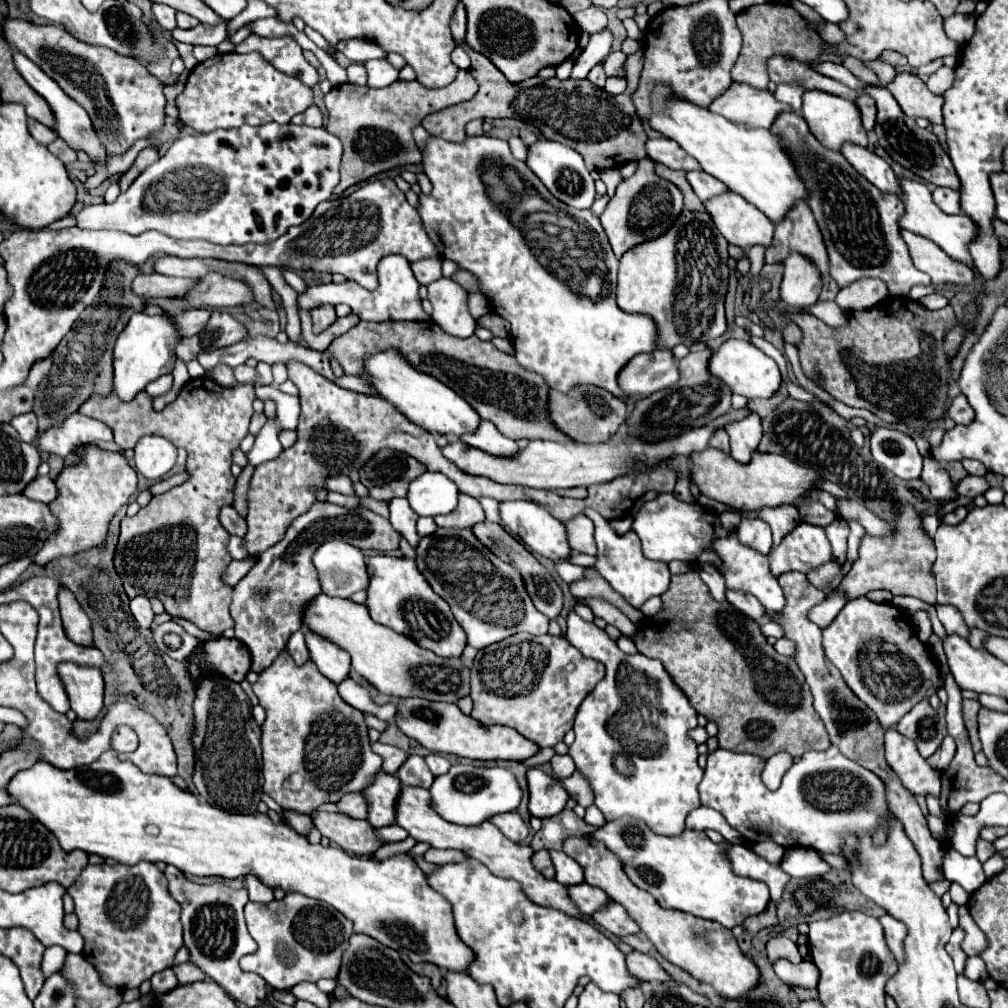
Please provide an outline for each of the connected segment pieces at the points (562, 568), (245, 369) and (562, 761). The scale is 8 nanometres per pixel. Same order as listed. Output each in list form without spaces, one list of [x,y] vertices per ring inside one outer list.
[[[561,560],[561,562],[555,562],[555,572],[559,574],[561,580],[565,582],[573,582],[573,580],[579,580],[583,576],[583,570],[567,560]]]
[[[241,364],[235,368],[235,378],[241,382],[241,384],[249,384],[253,380],[259,380],[259,374],[255,368],[247,366],[247,364]]]
[[[555,754],[551,758],[551,766],[555,770],[555,774],[559,778],[565,778],[565,776],[571,776],[575,772],[575,764],[573,764],[573,758],[567,756],[567,754]]]

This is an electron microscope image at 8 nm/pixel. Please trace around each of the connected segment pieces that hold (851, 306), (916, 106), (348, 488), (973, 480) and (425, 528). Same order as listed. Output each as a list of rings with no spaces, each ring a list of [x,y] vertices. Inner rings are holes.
[[[861,278],[841,289],[835,302],[845,311],[873,308],[888,296],[886,284],[875,278]]]
[[[897,72],[897,76],[887,84],[887,90],[899,102],[903,112],[911,118],[923,116],[933,124],[941,124],[943,96],[929,92],[925,82],[911,72]]]
[[[333,476],[327,480],[327,490],[333,490],[333,492],[339,492],[339,494],[345,494],[345,496],[353,496],[355,490],[353,490],[353,482],[349,480],[349,476]]]
[[[965,476],[959,484],[955,484],[955,492],[965,498],[975,498],[975,496],[983,494],[987,488],[989,488],[987,480],[979,478],[979,476]]]
[[[421,516],[421,518],[417,520],[417,534],[419,534],[419,536],[429,536],[429,534],[433,534],[433,530],[437,530],[437,524],[435,524],[433,518]]]

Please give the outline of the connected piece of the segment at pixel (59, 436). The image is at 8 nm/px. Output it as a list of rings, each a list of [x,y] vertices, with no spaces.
[[[69,414],[59,426],[47,428],[35,440],[35,446],[41,452],[67,456],[79,444],[91,444],[95,440],[113,440],[113,432],[99,420],[93,420],[83,414]]]

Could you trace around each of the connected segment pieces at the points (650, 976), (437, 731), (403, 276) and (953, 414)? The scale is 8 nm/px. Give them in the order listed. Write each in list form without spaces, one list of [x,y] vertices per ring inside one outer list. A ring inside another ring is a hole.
[[[631,952],[627,956],[627,966],[629,966],[629,972],[642,981],[665,982],[671,980],[671,976],[659,966],[659,962],[653,956],[647,956],[643,952]]]
[[[405,698],[399,700],[397,710],[397,726],[413,740],[423,744],[431,752],[439,754],[455,754],[471,760],[527,760],[535,754],[539,754],[537,744],[531,740],[525,740],[519,732],[513,728],[505,728],[499,724],[493,724],[493,728],[485,728],[483,724],[477,724],[473,716],[463,714],[457,704],[451,702],[431,702],[423,698]]]
[[[391,254],[385,256],[379,266],[379,288],[369,292],[365,288],[361,288],[357,282],[347,280],[343,284],[321,284],[321,286],[309,286],[303,294],[299,294],[297,298],[297,308],[299,310],[311,310],[317,304],[347,304],[355,316],[359,316],[359,320],[367,320],[367,322],[385,322],[385,320],[429,320],[431,316],[425,314],[423,306],[421,306],[421,298],[419,298],[419,282],[415,280],[411,266],[405,258]]]
[[[957,396],[953,398],[949,410],[947,410],[947,416],[953,418],[957,424],[971,424],[973,420],[973,408],[969,408],[969,402],[965,400],[965,396]]]

